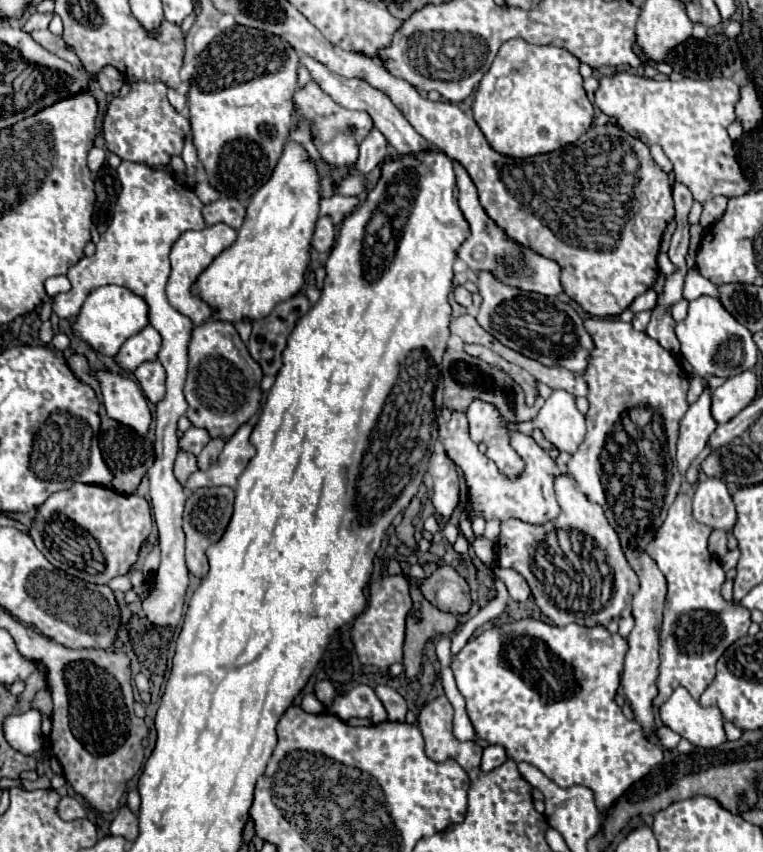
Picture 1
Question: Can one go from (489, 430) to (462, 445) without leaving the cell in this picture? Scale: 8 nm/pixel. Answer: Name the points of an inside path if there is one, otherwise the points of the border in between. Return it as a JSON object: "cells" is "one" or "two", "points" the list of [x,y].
{"cells":"two","points":[[466,413],[469,422],[470,438],[477,445],[481,446]]}

